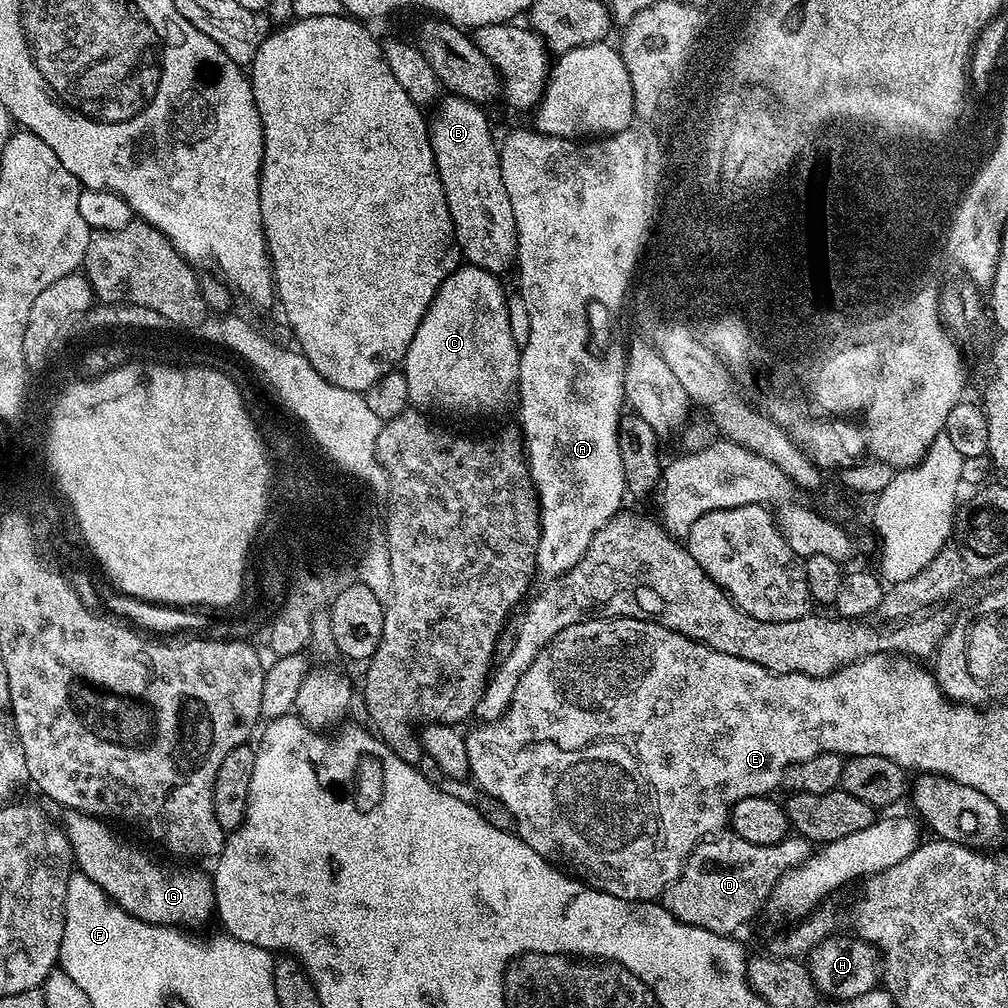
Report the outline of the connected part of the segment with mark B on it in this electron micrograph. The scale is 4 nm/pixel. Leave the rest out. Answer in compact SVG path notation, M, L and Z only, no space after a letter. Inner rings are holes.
M445 95L435 105L436 113L430 116L430 139L434 150L434 162L446 194L446 206L454 226L456 244L460 255L467 263L478 266L487 272L504 274L516 263L516 223L510 198L506 195L506 185L502 183L500 169L500 149L497 137L492 137L492 128L488 125L488 116L483 107L460 96Z

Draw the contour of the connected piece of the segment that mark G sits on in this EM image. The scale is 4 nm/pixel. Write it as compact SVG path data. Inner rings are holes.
M81 812L63 813L62 827L66 838L72 847L72 859L75 867L90 882L94 882L101 890L115 902L122 906L134 918L138 918L147 924L166 924L179 926L184 930L200 930L204 923L213 919L216 910L216 886L211 875L199 872L196 868L171 868L168 864L159 864L151 860L140 848L127 844L120 836L111 832L109 825L97 816L87 816Z

